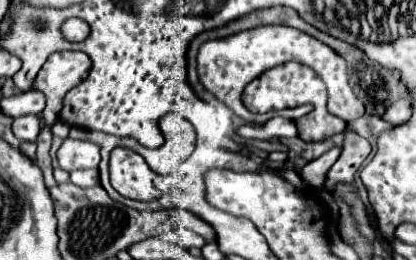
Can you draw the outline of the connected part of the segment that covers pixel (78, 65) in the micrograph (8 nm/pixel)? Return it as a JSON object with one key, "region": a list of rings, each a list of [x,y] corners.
{"region":[[[59,51],[47,59],[35,81],[35,87],[47,97],[47,107],[43,111],[45,125],[51,127],[57,121],[61,97],[79,85],[89,75],[89,69],[91,59],[81,51]]]}

